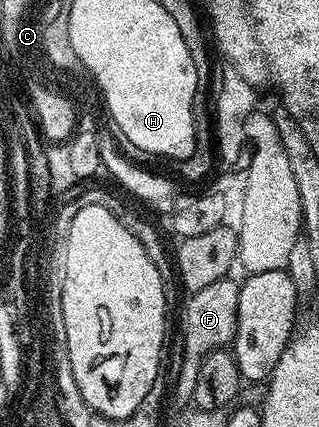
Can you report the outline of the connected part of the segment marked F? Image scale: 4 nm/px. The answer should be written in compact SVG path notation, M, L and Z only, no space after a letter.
M224 277L217 281L211 281L203 289L192 292L188 296L189 301L185 305L183 317L187 321L187 327L183 330L185 337L185 356L181 359L181 372L177 375L177 395L185 401L192 400L195 381L199 377L201 363L206 355L232 344L233 335L237 331L237 301L238 280L233 277Z

